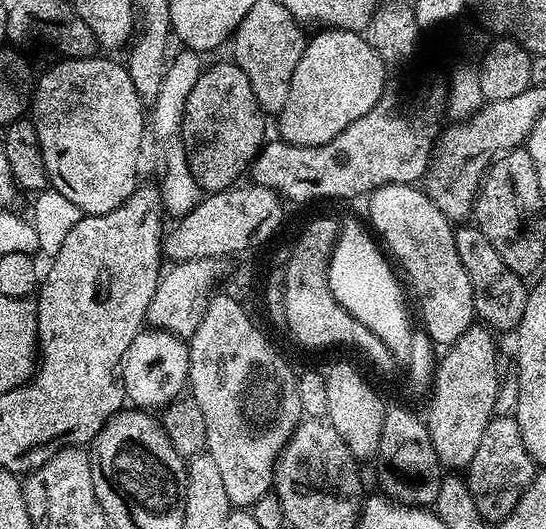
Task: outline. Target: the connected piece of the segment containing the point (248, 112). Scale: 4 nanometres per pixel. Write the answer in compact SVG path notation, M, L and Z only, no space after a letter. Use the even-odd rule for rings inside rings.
M227 61L218 63L215 67L207 66L203 70L196 85L192 85L192 93L188 93L182 118L182 144L186 146L192 177L196 177L203 192L225 191L227 187L235 186L241 180L238 179L241 175L247 174L250 164L262 150L263 142L267 138L266 122L267 116L252 93L252 85L248 85L248 77L244 77L244 69L240 69L237 63Z

